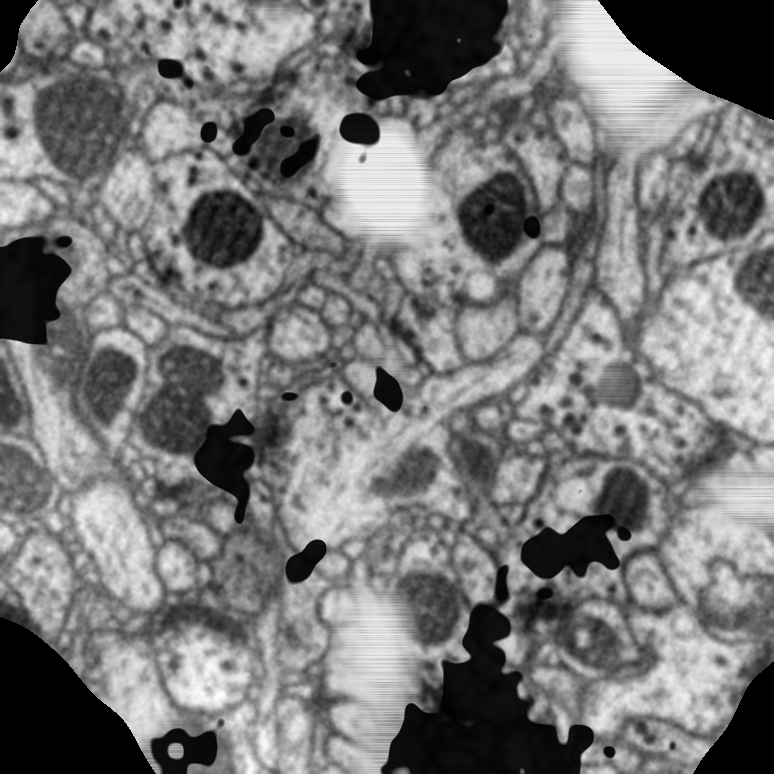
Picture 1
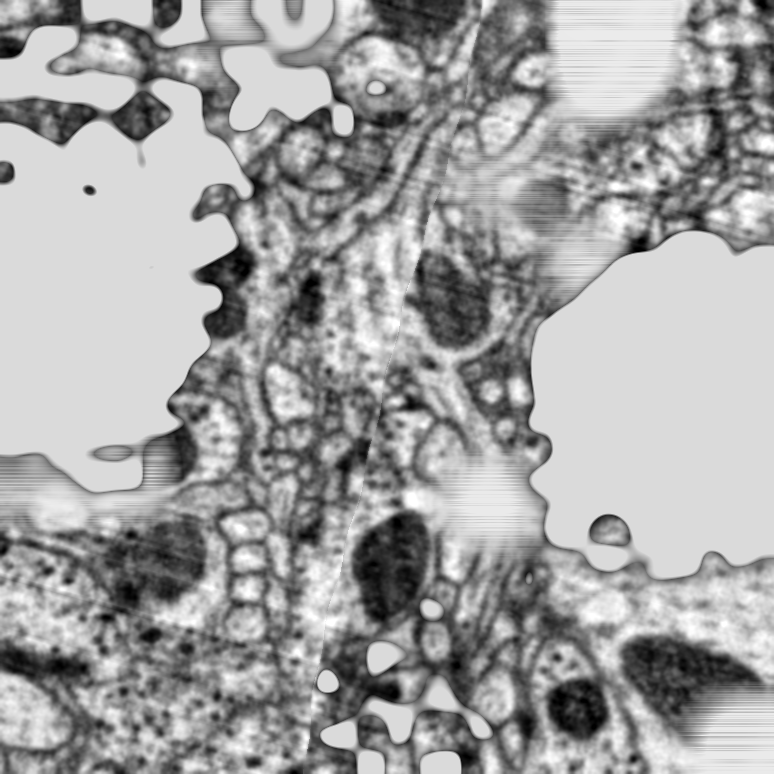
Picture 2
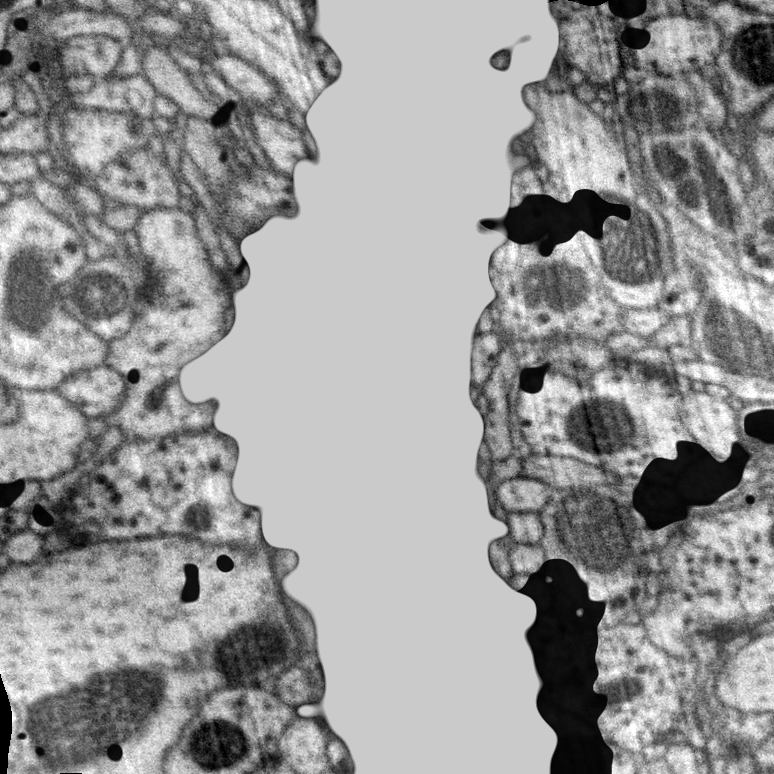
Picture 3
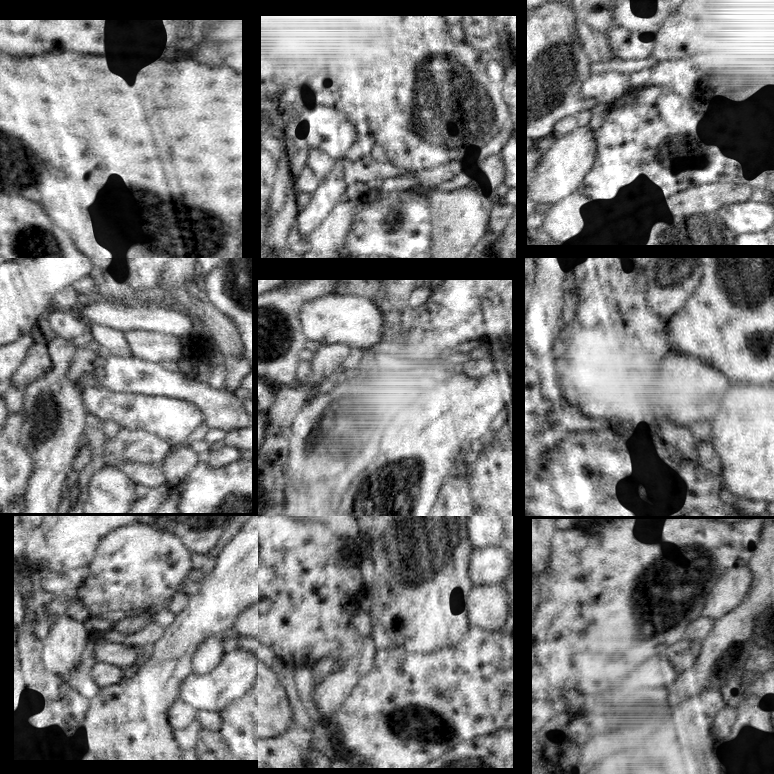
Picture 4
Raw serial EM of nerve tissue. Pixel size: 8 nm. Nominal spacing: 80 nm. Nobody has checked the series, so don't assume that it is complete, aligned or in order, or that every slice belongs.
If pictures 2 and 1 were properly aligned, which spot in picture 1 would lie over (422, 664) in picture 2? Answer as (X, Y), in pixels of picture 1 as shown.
(573, 154)

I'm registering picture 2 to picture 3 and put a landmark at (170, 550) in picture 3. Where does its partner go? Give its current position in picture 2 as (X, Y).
(612, 522)

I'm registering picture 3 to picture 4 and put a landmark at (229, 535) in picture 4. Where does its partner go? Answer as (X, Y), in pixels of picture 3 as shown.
(304, 17)

